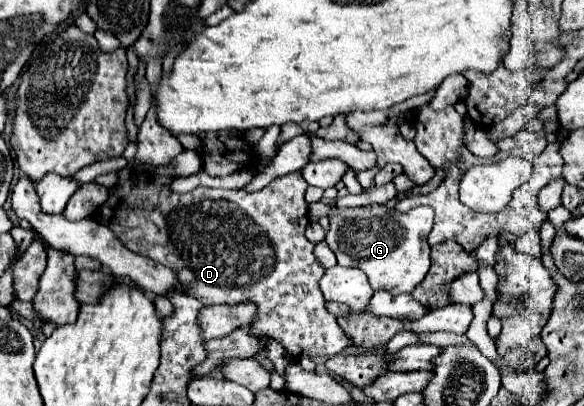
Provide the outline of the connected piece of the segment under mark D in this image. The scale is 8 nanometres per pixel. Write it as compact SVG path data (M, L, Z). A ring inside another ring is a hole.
M288 173L276 177L268 187L256 193L246 193L242 189L208 189L198 187L186 195L172 193L168 189L168 177L132 177L128 183L110 193L108 201L98 209L96 221L108 225L124 245L164 267L176 271L178 281L184 285L186 293L200 299L204 305L220 303L242 303L252 301L260 307L260 321L256 321L256 331L276 339L292 357L332 357L346 347L350 339L340 329L336 315L328 313L324 295L318 287L324 267L314 255L314 243L304 235L308 227L308 203L304 199L308 183L302 173Z

